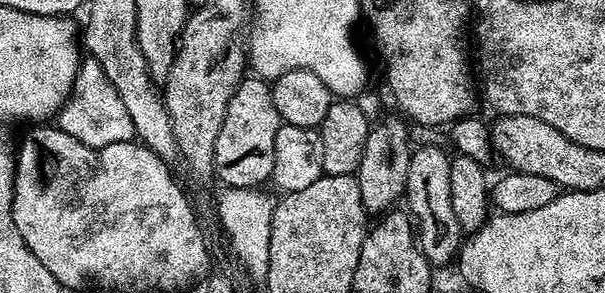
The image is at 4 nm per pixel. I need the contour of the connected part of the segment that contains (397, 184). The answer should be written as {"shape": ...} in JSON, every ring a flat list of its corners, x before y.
{"shape":[[401,115,398,116,386,116,382,120,382,124,375,123,368,134,368,142,364,142,364,154,360,158,360,166,356,175,362,205,370,214,374,214,374,212,385,214,391,211,397,205,394,203,397,200,399,203,406,191,412,151,412,143,410,144,412,132,406,129,407,121]]}

